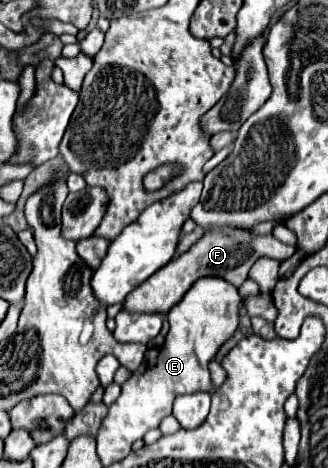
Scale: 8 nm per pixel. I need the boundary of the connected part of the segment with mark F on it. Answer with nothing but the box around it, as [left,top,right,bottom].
[124,228,294,314]

